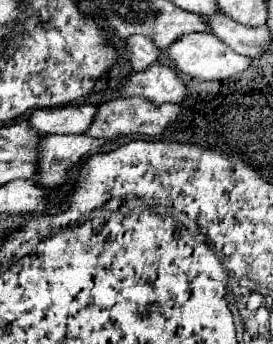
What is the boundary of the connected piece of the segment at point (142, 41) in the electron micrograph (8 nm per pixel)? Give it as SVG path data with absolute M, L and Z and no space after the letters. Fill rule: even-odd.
M131 36L131 38L127 38L125 52L127 52L127 56L131 58L133 70L149 68L149 66L151 66L153 62L157 62L159 56L161 56L161 50L159 50L159 48L153 44L153 40L147 38L147 36Z

